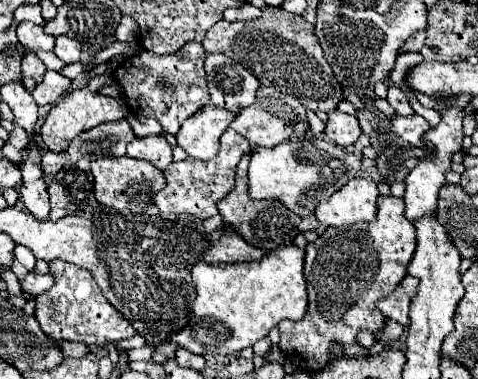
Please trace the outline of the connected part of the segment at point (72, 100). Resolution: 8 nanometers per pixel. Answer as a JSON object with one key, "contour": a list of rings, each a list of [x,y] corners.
{"contour":[[[96,75],[84,89],[78,89],[78,91],[72,91],[68,93],[62,101],[58,101],[44,125],[40,127],[40,137],[46,145],[48,151],[54,151],[54,153],[62,153],[68,149],[68,145],[72,143],[72,139],[96,125],[102,125],[102,123],[108,123],[108,121],[122,121],[128,113],[126,107],[120,107],[120,103],[114,99],[114,97],[104,97],[104,95],[96,95],[96,91],[102,87],[102,85],[108,85],[110,83],[110,77],[108,75]]]}

